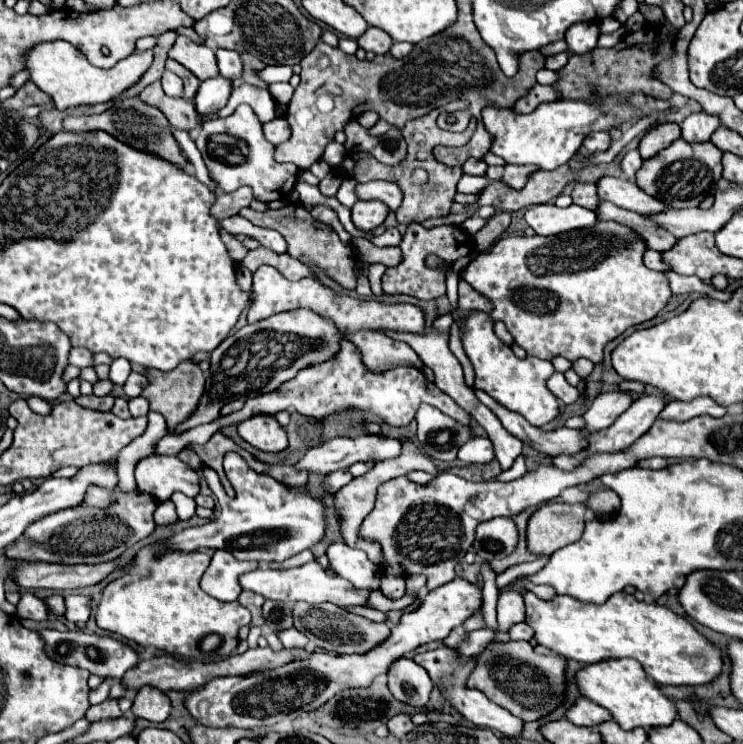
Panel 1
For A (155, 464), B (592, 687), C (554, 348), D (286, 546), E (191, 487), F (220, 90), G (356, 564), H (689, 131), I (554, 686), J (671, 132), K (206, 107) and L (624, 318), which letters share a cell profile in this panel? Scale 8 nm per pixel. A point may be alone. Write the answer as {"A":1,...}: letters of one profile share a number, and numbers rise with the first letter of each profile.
{"A":1,"B":2,"C":3,"D":4,"E":1,"F":5,"G":6,"H":7,"I":8,"J":9,"K":5,"L":3}

